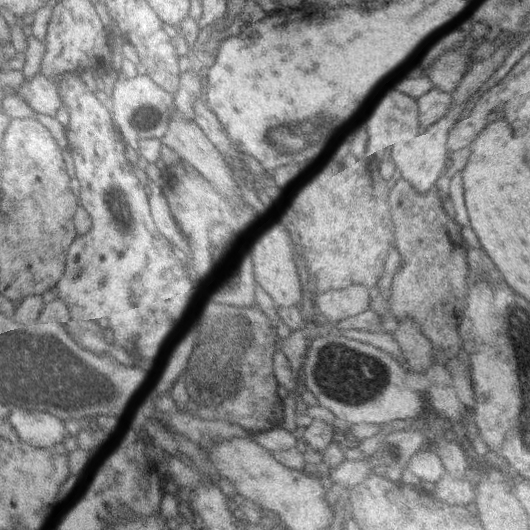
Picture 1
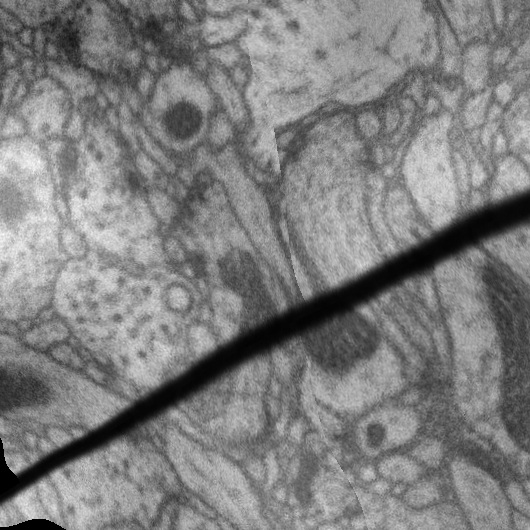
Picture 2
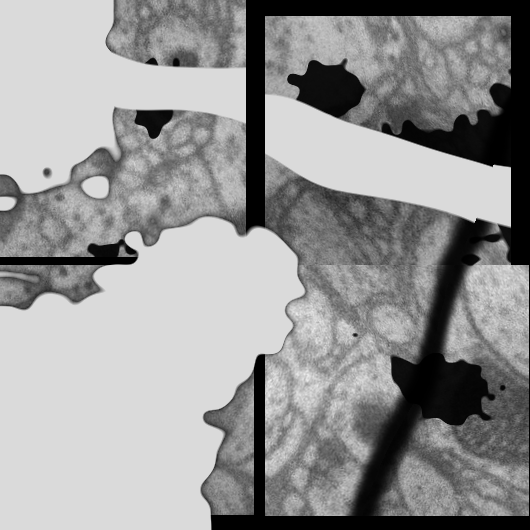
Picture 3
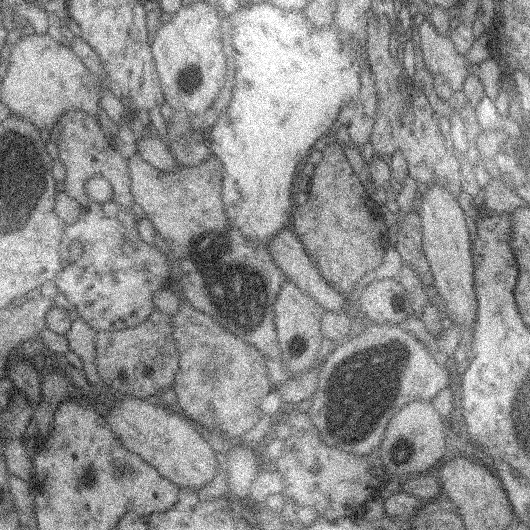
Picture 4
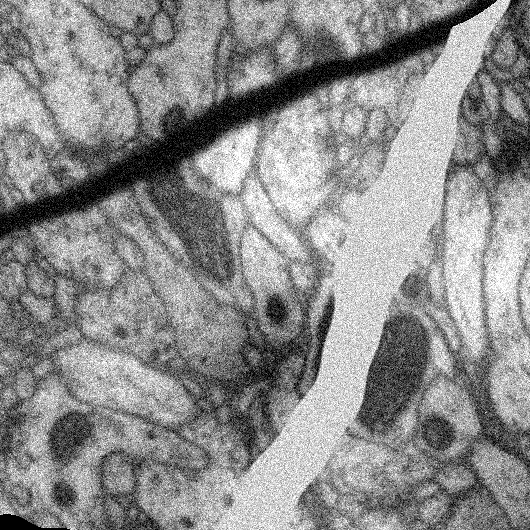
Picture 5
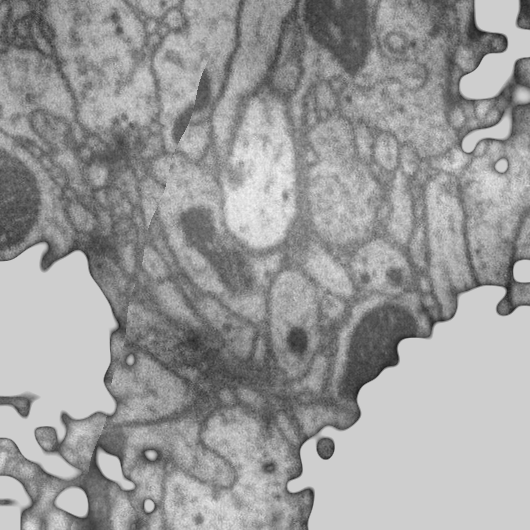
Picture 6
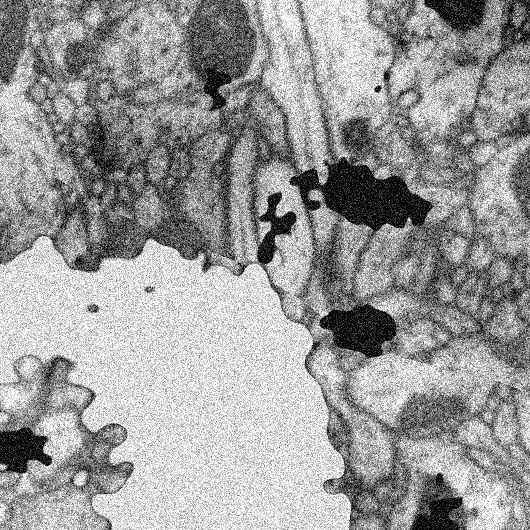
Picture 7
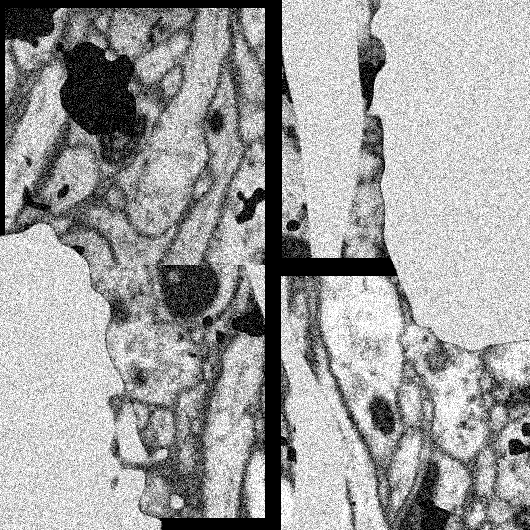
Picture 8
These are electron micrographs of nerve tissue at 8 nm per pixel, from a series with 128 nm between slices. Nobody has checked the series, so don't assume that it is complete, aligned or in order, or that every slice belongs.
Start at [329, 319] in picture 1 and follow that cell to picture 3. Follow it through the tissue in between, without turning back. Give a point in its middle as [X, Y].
[393, 324]

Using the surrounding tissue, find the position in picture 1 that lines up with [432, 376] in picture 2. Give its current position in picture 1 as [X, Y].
[448, 391]

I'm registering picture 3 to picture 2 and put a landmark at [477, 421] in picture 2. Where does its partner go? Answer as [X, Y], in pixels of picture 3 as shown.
[427, 440]

